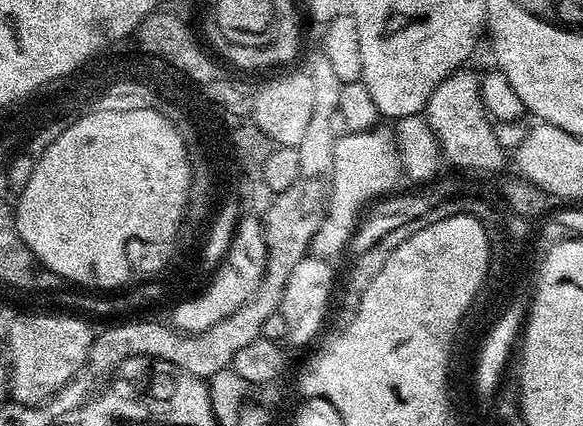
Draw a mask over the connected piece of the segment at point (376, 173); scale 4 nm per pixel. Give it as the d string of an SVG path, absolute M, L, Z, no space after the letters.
M373 128L367 132L347 132L337 137L334 148L334 185L330 190L330 201L326 207L324 222L318 228L318 232L312 241L311 253L315 257L325 260L335 259L335 254L340 254L344 250L344 245L352 238L352 233L356 230L356 217L360 214L360 209L367 204L371 198L376 198L379 194L384 194L396 181L402 178L400 153L397 150L396 140L388 130Z

